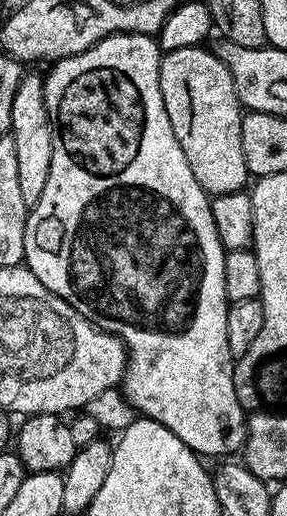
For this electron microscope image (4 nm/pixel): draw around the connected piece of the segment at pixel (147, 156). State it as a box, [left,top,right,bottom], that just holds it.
[23,32,247,458]

